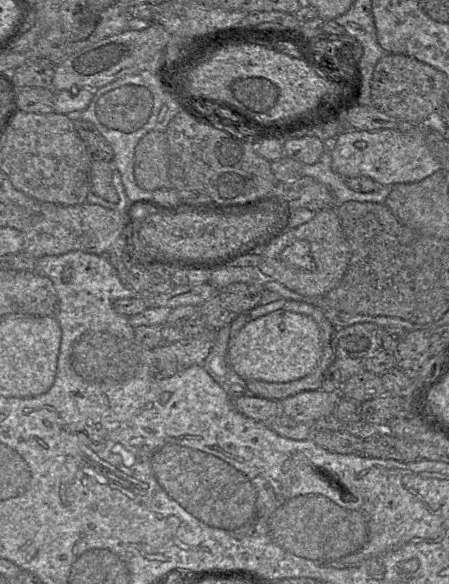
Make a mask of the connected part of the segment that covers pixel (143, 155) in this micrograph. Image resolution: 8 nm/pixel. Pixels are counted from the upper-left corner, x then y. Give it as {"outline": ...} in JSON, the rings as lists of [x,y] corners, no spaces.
{"outline":[[[149,131],[140,139],[135,148],[135,181],[141,189],[154,191],[169,184],[168,170],[166,133]]]}

